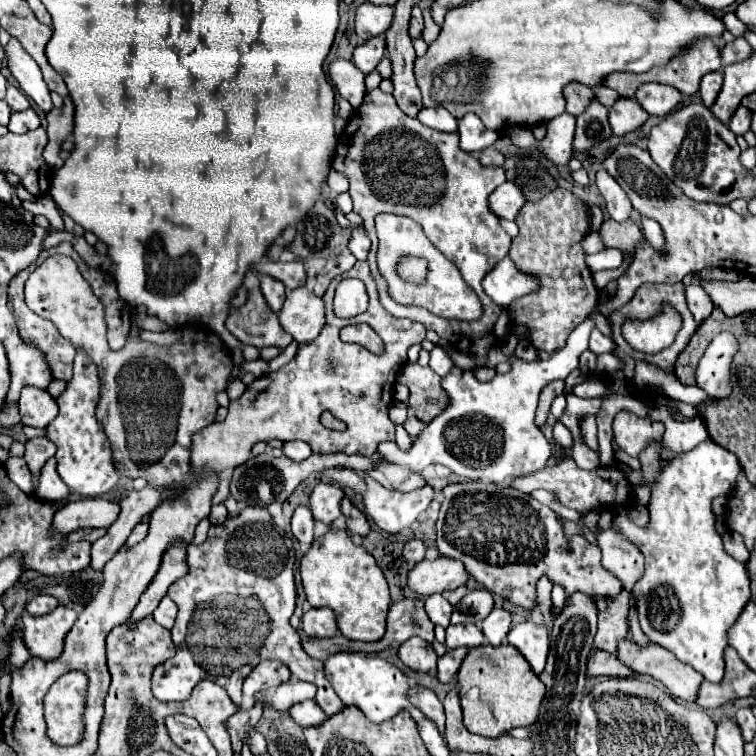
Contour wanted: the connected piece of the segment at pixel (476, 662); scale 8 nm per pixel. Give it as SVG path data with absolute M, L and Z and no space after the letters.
M477 646L469 650L459 670L459 694L465 728L485 738L499 738L513 728L537 722L545 684L515 646Z

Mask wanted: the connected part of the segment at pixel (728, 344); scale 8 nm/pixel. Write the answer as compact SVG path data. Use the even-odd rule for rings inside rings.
M719 332L707 346L696 370L696 382L714 398L725 398L733 392L731 364L737 354L737 338L731 332ZM711 348L711 350L709 350Z

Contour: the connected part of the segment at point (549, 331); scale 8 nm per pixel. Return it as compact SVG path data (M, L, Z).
M555 188L537 202L527 202L515 216L519 236L513 238L509 256L523 272L533 272L541 278L541 290L533 296L515 300L509 306L513 322L529 328L531 344L549 354L565 346L567 336L577 328L597 306L597 288L591 270L585 264L581 240L589 234L589 206L577 194Z

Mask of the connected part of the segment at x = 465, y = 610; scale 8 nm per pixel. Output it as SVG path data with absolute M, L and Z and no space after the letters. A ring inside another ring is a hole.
M473 588L453 608L451 624L473 622L479 626L489 616L491 610L493 610L493 594L489 590L483 590L483 588Z

